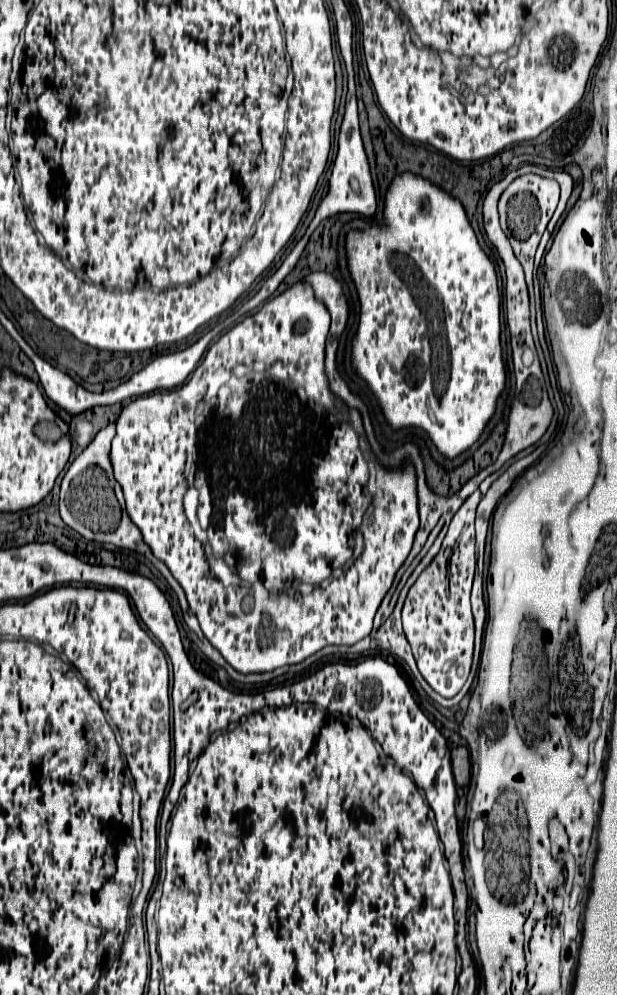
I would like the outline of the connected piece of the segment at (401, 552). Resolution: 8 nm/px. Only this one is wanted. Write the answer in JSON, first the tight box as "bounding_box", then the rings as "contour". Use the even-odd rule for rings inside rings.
{"bounding_box":[110,282,420,674],"contour":[[[296,282],[296,284],[292,284],[288,290],[284,290],[280,296],[272,298],[270,302],[266,302],[266,304],[262,306],[260,312],[256,312],[254,316],[244,318],[244,320],[242,320],[240,324],[236,324],[230,332],[226,332],[216,344],[212,344],[210,350],[208,350],[208,354],[206,354],[206,360],[198,366],[198,370],[192,374],[192,378],[188,378],[188,382],[186,382],[184,386],[180,386],[180,388],[176,388],[176,390],[170,390],[170,392],[154,392],[154,394],[138,396],[136,400],[132,400],[128,406],[122,408],[122,412],[120,412],[118,420],[116,420],[116,436],[114,436],[114,440],[112,440],[110,456],[112,456],[114,478],[120,482],[122,492],[124,492],[126,512],[128,512],[130,520],[140,528],[142,538],[144,538],[144,542],[150,546],[152,554],[168,566],[168,570],[172,572],[172,576],[174,576],[174,578],[180,582],[180,586],[184,588],[186,598],[188,598],[188,604],[190,604],[190,610],[196,614],[204,636],[206,636],[206,638],[210,640],[210,644],[224,656],[224,660],[226,660],[234,670],[238,670],[240,674],[272,672],[272,670],[282,668],[282,666],[300,664],[302,660],[306,660],[308,656],[316,654],[316,652],[322,650],[324,646],[330,646],[330,644],[348,644],[348,646],[352,646],[352,644],[360,642],[362,638],[366,638],[366,636],[372,632],[374,614],[376,614],[376,610],[378,610],[382,598],[384,598],[386,592],[390,590],[396,572],[400,570],[400,566],[404,564],[406,556],[410,554],[412,542],[414,542],[414,536],[416,536],[416,530],[418,530],[418,526],[420,526],[420,520],[418,520],[418,494],[416,494],[416,468],[414,468],[414,464],[412,464],[412,462],[404,462],[398,470],[388,470],[388,468],[384,468],[382,464],[374,464],[373,455],[371,454],[364,434],[360,413],[356,409],[347,408],[343,403],[340,404],[340,401],[329,390],[328,378],[326,378],[326,374],[324,374],[324,346],[326,346],[328,328],[330,328],[330,314],[328,314],[328,310],[326,310],[324,302],[320,302],[318,298],[314,298],[312,286],[308,286],[308,282]],[[233,374],[238,378],[242,376],[248,378],[248,398],[246,398],[246,404],[244,404],[244,408],[238,410],[238,418],[218,418],[218,416],[214,416],[214,414],[210,414],[210,416],[206,418],[204,426],[200,428],[198,442],[196,442],[198,460],[196,460],[194,478],[192,478],[192,476],[188,478],[188,484],[190,484],[190,486],[196,486],[198,492],[200,492],[200,496],[198,496],[198,520],[200,520],[200,526],[204,526],[206,532],[208,532],[208,542],[210,542],[210,546],[212,546],[214,558],[224,558],[228,564],[236,566],[236,570],[238,570],[242,580],[239,587],[228,586],[222,588],[222,584],[220,584],[214,574],[210,572],[204,546],[200,541],[194,538],[192,526],[190,526],[190,522],[186,520],[186,514],[184,514],[182,496],[184,496],[184,492],[188,490],[188,484],[186,484],[186,478],[184,478],[186,446],[184,446],[182,440],[186,440],[186,436],[188,436],[188,426],[194,422],[194,412],[196,412],[196,408],[201,402],[209,404],[210,401],[217,396],[219,388],[228,382],[230,376]],[[364,486],[368,486],[370,496],[372,496],[372,502],[370,502],[368,494],[364,494]],[[368,508],[372,508],[372,514],[366,518]],[[356,530],[360,530],[362,533],[365,544],[362,556],[360,556],[360,558],[352,564],[352,568],[346,572],[346,574],[350,576],[350,580],[340,578],[340,580],[336,582],[338,586],[336,586],[336,588],[332,590],[332,594],[328,594],[328,596],[308,596],[313,590],[313,586],[314,588],[320,588],[320,584],[322,584],[326,578],[332,576],[332,570],[340,570],[342,566],[346,566],[346,562],[348,562],[350,556],[352,556],[352,542],[354,542],[354,538],[356,538]],[[300,582],[306,582],[306,584],[302,584],[300,590],[297,590],[302,594],[296,594],[296,596],[292,598],[288,588],[292,588],[294,584],[300,584]]]}

